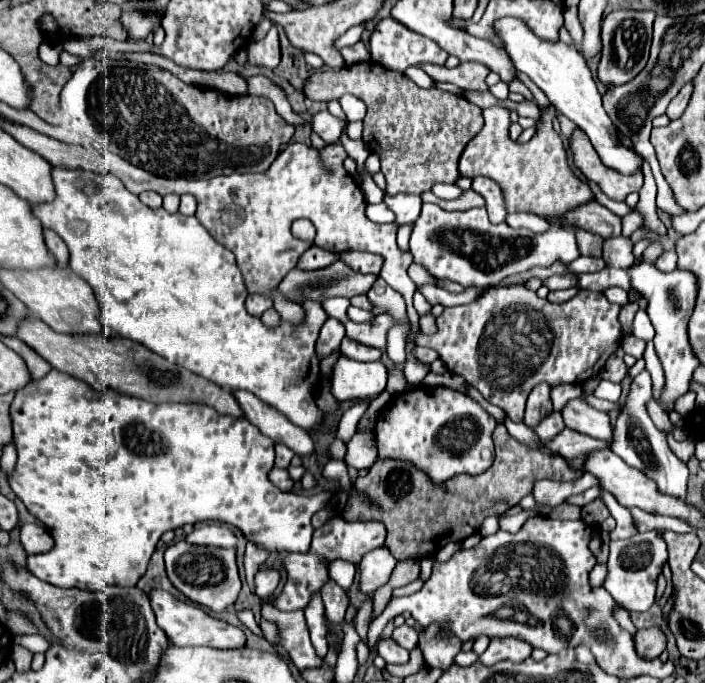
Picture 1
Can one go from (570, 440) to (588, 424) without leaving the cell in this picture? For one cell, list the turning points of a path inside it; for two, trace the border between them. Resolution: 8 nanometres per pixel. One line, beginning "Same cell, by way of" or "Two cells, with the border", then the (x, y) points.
Two cells, with the border (566, 426), (569, 429), (573, 429), (573, 431), (577, 431), (577, 433), (604, 441), (609, 447)

